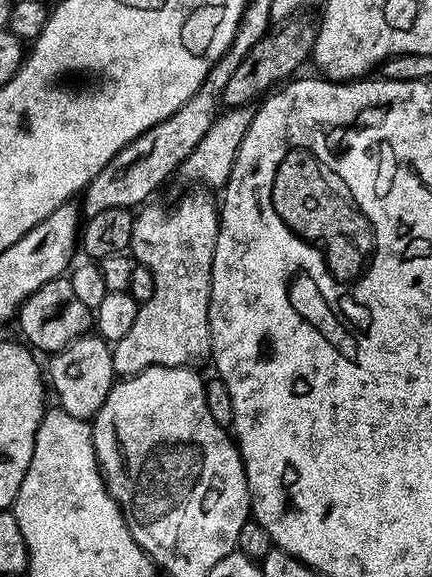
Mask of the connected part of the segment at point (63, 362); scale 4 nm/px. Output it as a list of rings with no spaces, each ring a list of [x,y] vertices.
[[[87,333],[73,339],[66,348],[55,354],[49,360],[51,363],[50,371],[48,367],[48,383],[52,391],[54,386],[54,391],[58,394],[57,406],[72,413],[72,417],[93,420],[94,414],[98,412],[100,405],[104,405],[116,382],[112,365],[113,356],[111,344],[101,339],[97,333]]]

